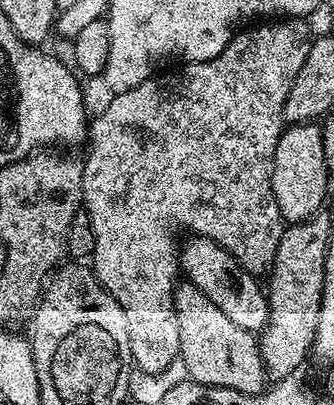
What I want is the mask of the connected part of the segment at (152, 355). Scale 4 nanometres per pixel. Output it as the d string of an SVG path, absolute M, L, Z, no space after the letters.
M282 18L277 22L262 22L259 28L250 28L247 32L239 31L228 46L216 58L196 62L183 63L179 72L170 72L167 76L155 75L149 80L140 82L140 86L132 86L132 90L115 92L109 98L106 109L98 117L91 119L88 124L88 149L86 160L82 164L82 203L84 211L92 222L94 235L94 255L92 271L104 290L120 302L125 317L128 318L128 342L130 343L130 358L139 373L156 376L165 371L170 363L179 359L180 326L176 322L174 309L174 290L180 280L180 239L177 232L187 228L187 233L196 236L207 236L215 240L221 248L228 250L248 271L262 274L274 262L276 246L280 246L280 238L284 231L284 221L280 214L280 206L272 190L272 170L278 139L284 131L282 111L288 98L288 90L292 90L292 82L296 82L296 74L300 74L300 66L304 66L304 58L308 58L310 49L309 23L302 18Z

